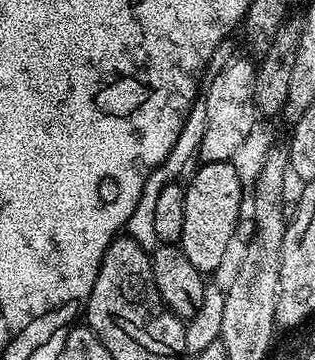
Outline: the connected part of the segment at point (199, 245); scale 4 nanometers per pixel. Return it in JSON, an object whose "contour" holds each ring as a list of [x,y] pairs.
{"contour":[[[234,161],[229,162],[203,162],[200,170],[191,178],[191,183],[186,183],[185,189],[185,228],[181,232],[178,245],[183,247],[185,257],[193,263],[204,276],[211,273],[227,258],[227,249],[231,246],[231,237],[235,234],[235,225],[239,222],[239,205],[244,205],[245,190],[243,182],[239,179],[239,170]]]}

